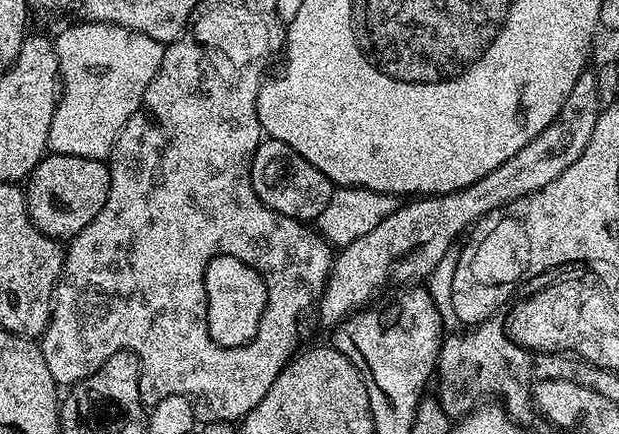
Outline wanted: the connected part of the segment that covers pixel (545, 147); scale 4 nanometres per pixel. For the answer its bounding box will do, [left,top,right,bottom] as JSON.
[315,69,602,327]

